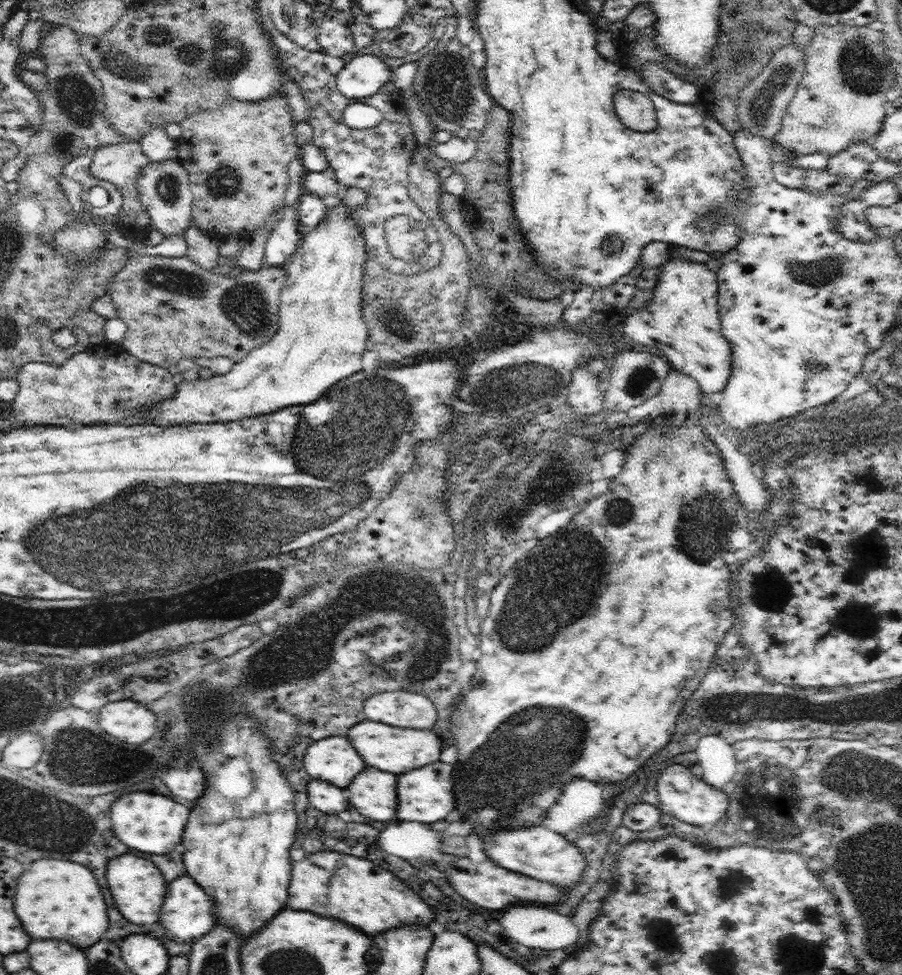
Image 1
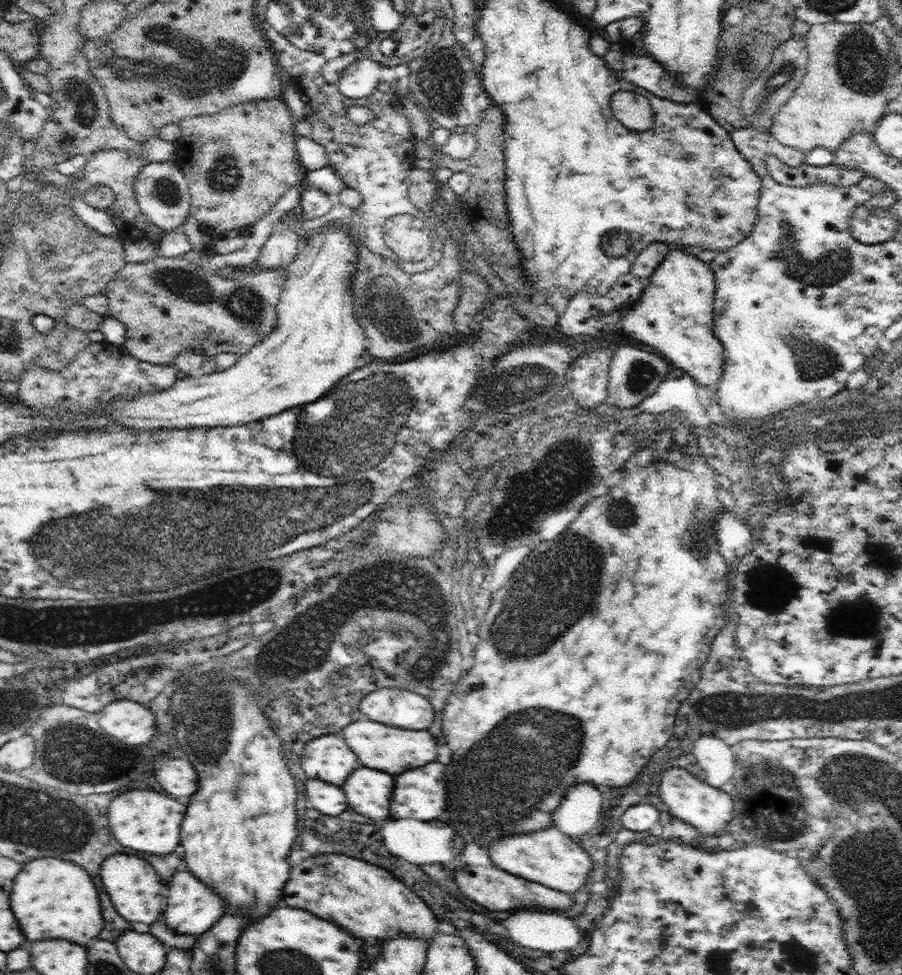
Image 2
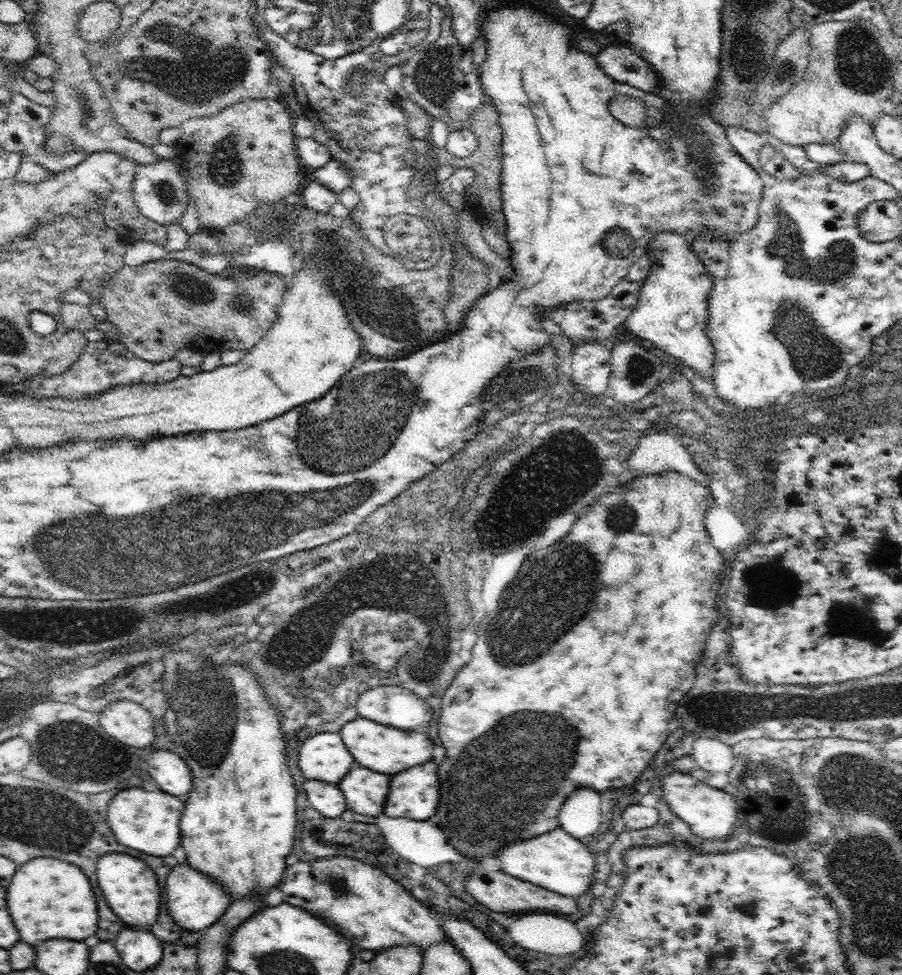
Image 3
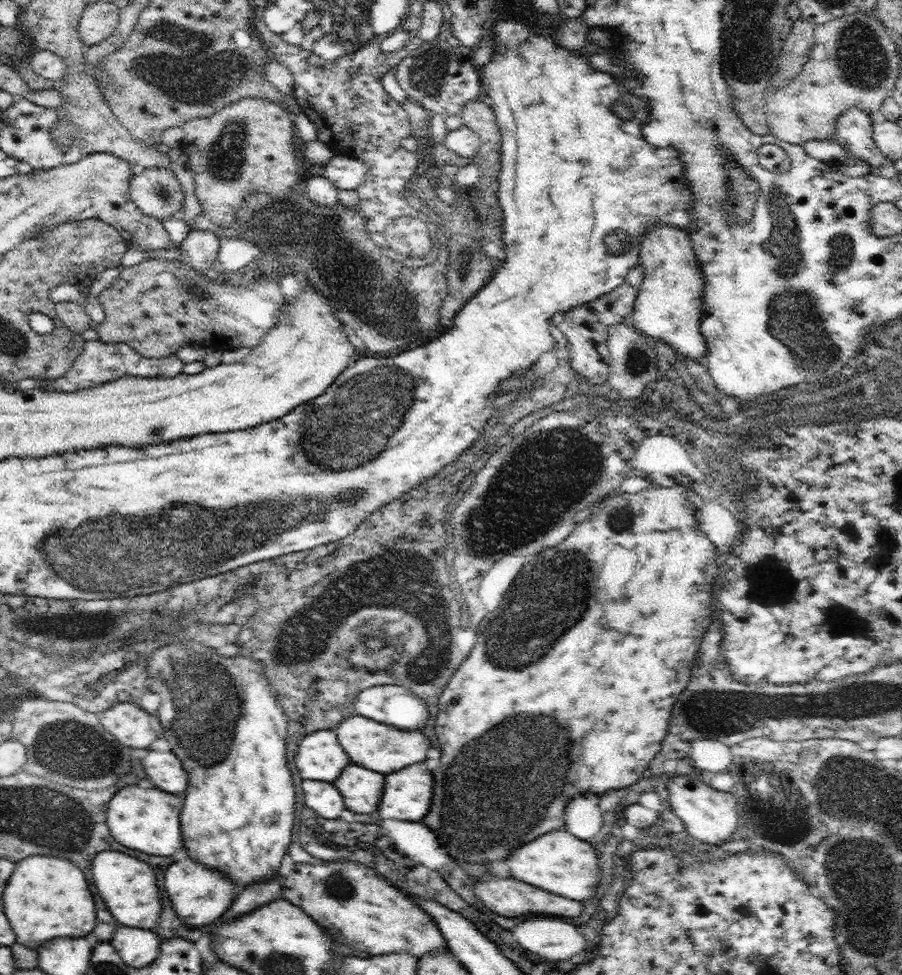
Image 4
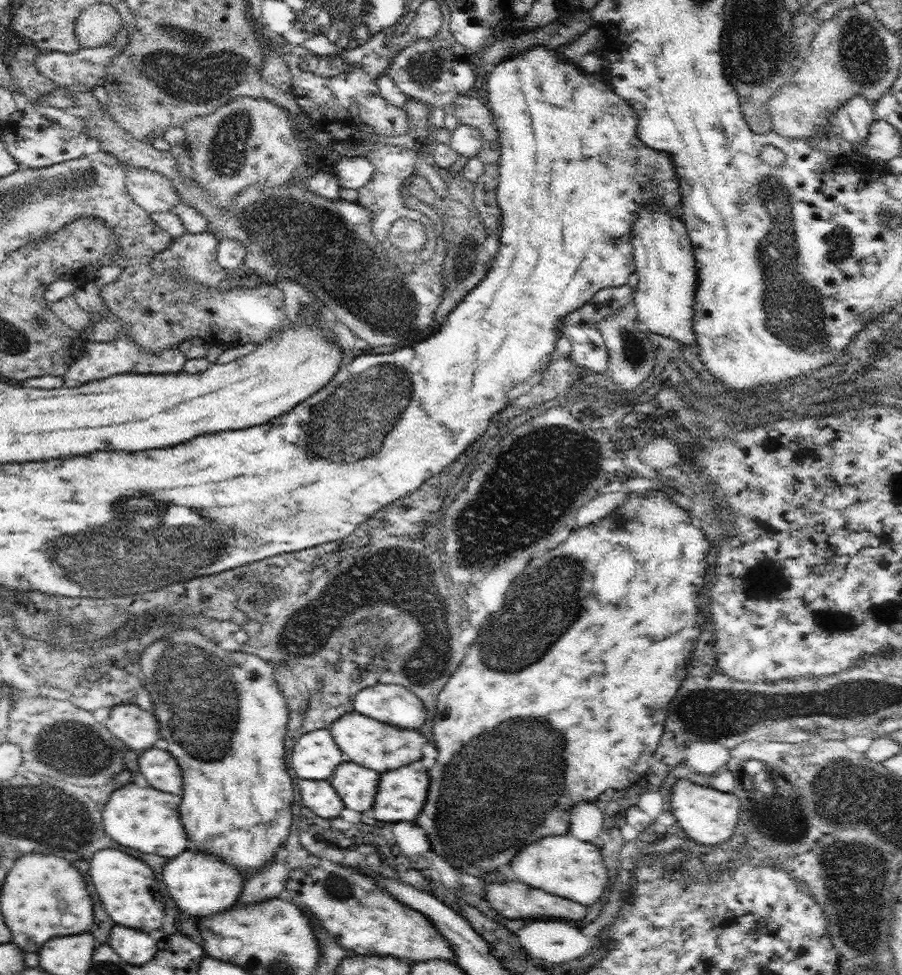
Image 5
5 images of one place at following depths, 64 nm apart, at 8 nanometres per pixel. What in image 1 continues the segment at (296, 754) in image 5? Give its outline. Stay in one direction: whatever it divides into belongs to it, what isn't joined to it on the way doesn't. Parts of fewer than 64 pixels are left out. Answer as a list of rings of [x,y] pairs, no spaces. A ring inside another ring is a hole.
[[[330,736],[306,749],[304,768],[311,779],[326,780],[338,788],[346,788],[364,768],[364,762],[344,736]]]

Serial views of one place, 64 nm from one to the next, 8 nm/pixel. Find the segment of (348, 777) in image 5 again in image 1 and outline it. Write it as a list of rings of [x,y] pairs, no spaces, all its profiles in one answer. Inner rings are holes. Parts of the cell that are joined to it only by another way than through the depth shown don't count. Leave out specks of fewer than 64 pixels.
[[[376,768],[362,770],[348,786],[352,806],[372,820],[392,820],[396,814],[396,776]]]

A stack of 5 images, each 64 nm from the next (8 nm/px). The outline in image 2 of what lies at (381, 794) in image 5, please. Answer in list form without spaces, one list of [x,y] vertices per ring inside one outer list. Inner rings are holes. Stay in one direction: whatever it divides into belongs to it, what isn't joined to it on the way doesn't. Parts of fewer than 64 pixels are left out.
[[[430,762],[422,768],[402,772],[394,782],[390,816],[434,820],[444,812],[446,782],[442,764]]]

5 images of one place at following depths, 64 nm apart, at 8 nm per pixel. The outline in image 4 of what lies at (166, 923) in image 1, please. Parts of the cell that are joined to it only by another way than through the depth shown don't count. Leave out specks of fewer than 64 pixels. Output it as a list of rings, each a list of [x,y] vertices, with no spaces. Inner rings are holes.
[[[184,856],[182,860],[170,862],[170,866],[166,868],[166,874],[164,874],[164,884],[166,884],[168,896],[172,900],[176,914],[186,925],[194,928],[216,923],[232,906],[236,897],[234,894],[239,891],[236,888],[236,883],[224,871],[210,869],[210,867],[192,860],[190,856]]]

